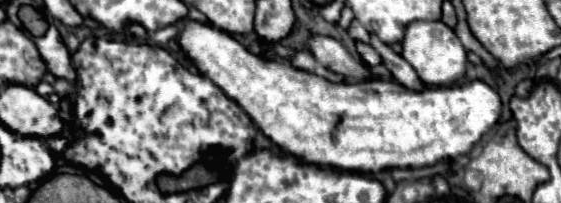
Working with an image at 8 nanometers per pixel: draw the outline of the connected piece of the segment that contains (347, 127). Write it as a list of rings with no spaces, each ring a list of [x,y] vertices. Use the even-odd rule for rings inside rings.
[[[187,17],[181,21],[179,45],[195,61],[199,73],[223,89],[225,95],[233,99],[277,147],[315,165],[331,165],[361,173],[435,165],[439,161],[467,155],[501,115],[501,99],[497,91],[483,81],[469,81],[455,87],[425,87],[423,91],[411,91],[401,83],[383,79],[331,83],[323,77],[297,69],[291,63],[271,61],[255,55],[247,51],[231,33],[217,29],[211,23],[193,21]]]

